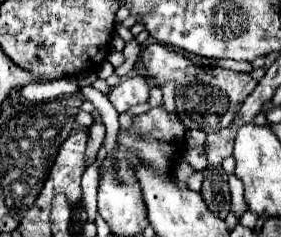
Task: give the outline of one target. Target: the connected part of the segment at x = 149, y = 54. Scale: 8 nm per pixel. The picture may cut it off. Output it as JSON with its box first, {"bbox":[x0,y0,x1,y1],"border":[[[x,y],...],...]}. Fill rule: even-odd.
{"bbox":[141,43,257,133],"border":[[[151,43],[143,49],[141,61],[147,69],[147,77],[157,79],[157,87],[163,87],[167,81],[175,83],[175,101],[177,113],[185,125],[185,129],[199,129],[205,133],[215,133],[217,129],[229,127],[241,107],[241,101],[253,93],[257,81],[249,73],[235,73],[231,69],[199,65],[183,57],[181,53],[161,45]]]}

